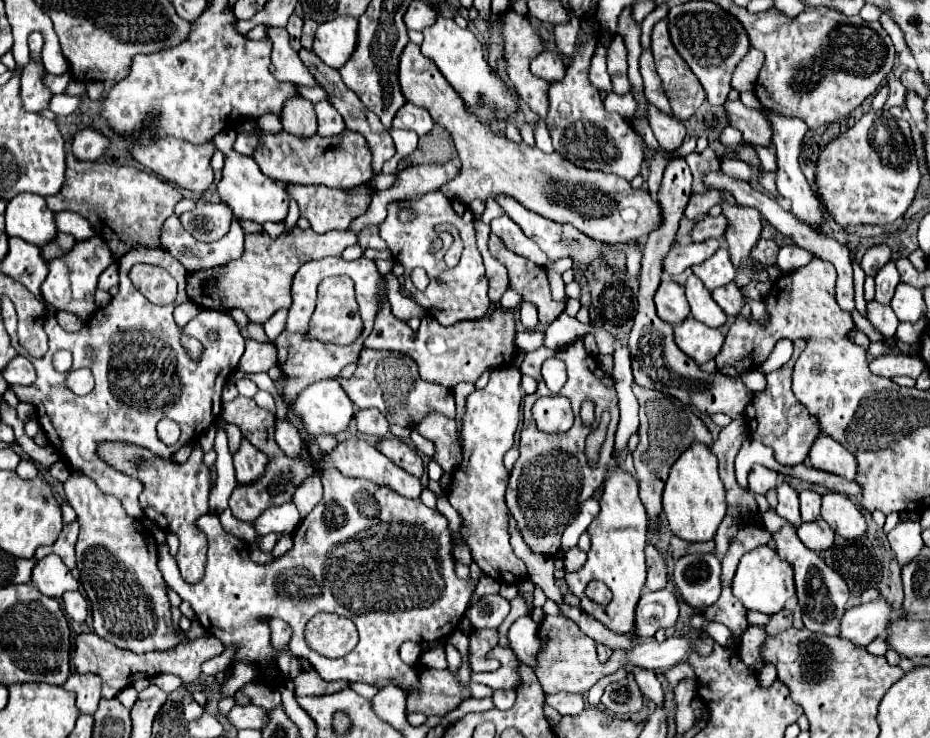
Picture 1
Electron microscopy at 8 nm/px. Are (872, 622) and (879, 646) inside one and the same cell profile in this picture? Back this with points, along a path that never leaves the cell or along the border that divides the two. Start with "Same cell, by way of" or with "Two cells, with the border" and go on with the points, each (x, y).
Two cells, with the border (866, 646), (868, 646), (876, 638), (884, 636), (888, 631), (890, 631)

